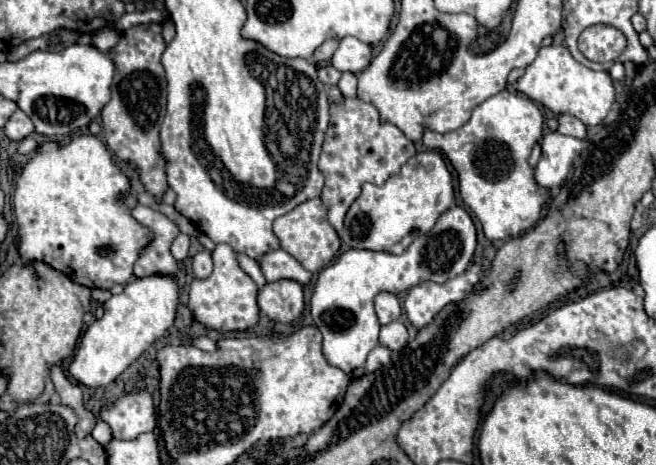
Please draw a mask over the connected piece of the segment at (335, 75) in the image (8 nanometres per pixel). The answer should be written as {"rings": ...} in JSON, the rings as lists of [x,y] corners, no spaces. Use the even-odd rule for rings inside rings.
{"rings":[[[321,65],[321,67],[319,67],[319,79],[321,79],[321,83],[325,83],[327,87],[333,87],[333,85],[337,85],[337,81],[341,79],[341,71],[333,69],[333,65]]]}

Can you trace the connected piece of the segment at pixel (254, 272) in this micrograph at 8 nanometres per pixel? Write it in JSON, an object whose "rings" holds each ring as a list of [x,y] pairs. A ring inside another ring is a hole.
{"rings":[[[239,255],[239,263],[241,263],[241,267],[243,267],[243,271],[261,287],[261,285],[265,285],[267,283],[267,279],[265,279],[265,275],[261,273],[261,267],[253,261],[253,259],[249,259],[249,257],[245,257],[245,255]]]}

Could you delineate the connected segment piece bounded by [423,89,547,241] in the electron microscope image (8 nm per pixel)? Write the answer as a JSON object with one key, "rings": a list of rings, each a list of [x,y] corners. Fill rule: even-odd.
{"rings":[[[503,89],[483,101],[473,111],[471,119],[457,131],[445,135],[427,131],[423,135],[423,145],[443,151],[457,171],[461,199],[481,221],[483,233],[491,241],[521,235],[531,229],[541,215],[547,191],[533,181],[533,167],[527,163],[541,133],[543,117],[535,103],[525,99],[525,95]]]}

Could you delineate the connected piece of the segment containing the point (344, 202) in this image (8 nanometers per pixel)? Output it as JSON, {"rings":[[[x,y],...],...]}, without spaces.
{"rings":[[[343,99],[339,103],[331,103],[329,113],[331,123],[325,133],[323,155],[319,161],[319,169],[325,175],[321,201],[329,209],[329,223],[340,232],[344,227],[345,213],[361,195],[363,183],[383,185],[393,173],[397,173],[397,169],[401,169],[409,157],[415,155],[415,145],[403,135],[399,127],[393,123],[383,123],[373,105],[359,99]]]}

